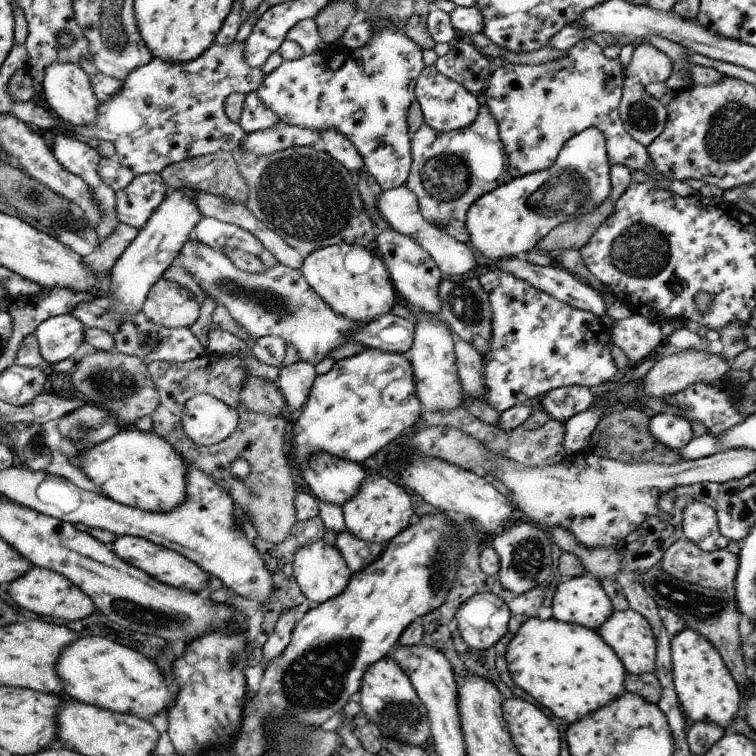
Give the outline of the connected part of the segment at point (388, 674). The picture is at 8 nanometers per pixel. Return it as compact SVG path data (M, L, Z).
M382 658L364 672L360 688L360 706L362 714L366 714L368 723L374 733L382 741L382 746L388 740L396 740L400 744L410 746L423 746L431 736L430 722L424 704L420 702L416 690L410 683L410 678L400 669L396 660Z

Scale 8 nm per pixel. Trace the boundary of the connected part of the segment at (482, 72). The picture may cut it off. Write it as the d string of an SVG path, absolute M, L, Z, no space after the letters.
M458 41L435 63L435 68L446 78L458 82L472 95L484 88L494 69L492 59L485 56L473 43Z

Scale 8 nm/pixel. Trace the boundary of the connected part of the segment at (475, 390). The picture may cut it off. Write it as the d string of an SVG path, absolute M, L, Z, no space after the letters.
M456 337L454 344L458 380L463 391L472 398L484 398L488 388L484 386L484 360L478 350L467 342Z

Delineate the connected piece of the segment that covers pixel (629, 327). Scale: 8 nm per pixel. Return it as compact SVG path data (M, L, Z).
M633 315L614 320L614 323L614 326L609 325L611 343L626 353L630 365L650 356L665 340L661 325L644 319L644 316Z

